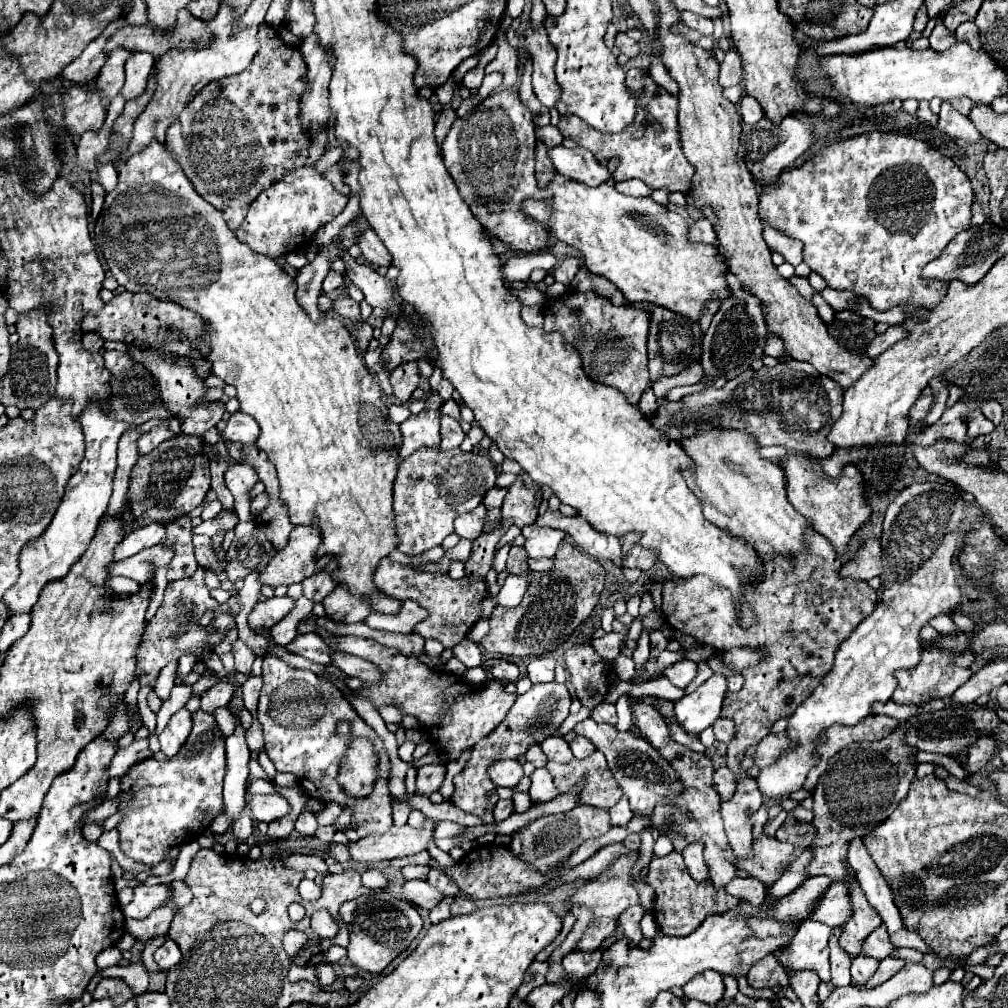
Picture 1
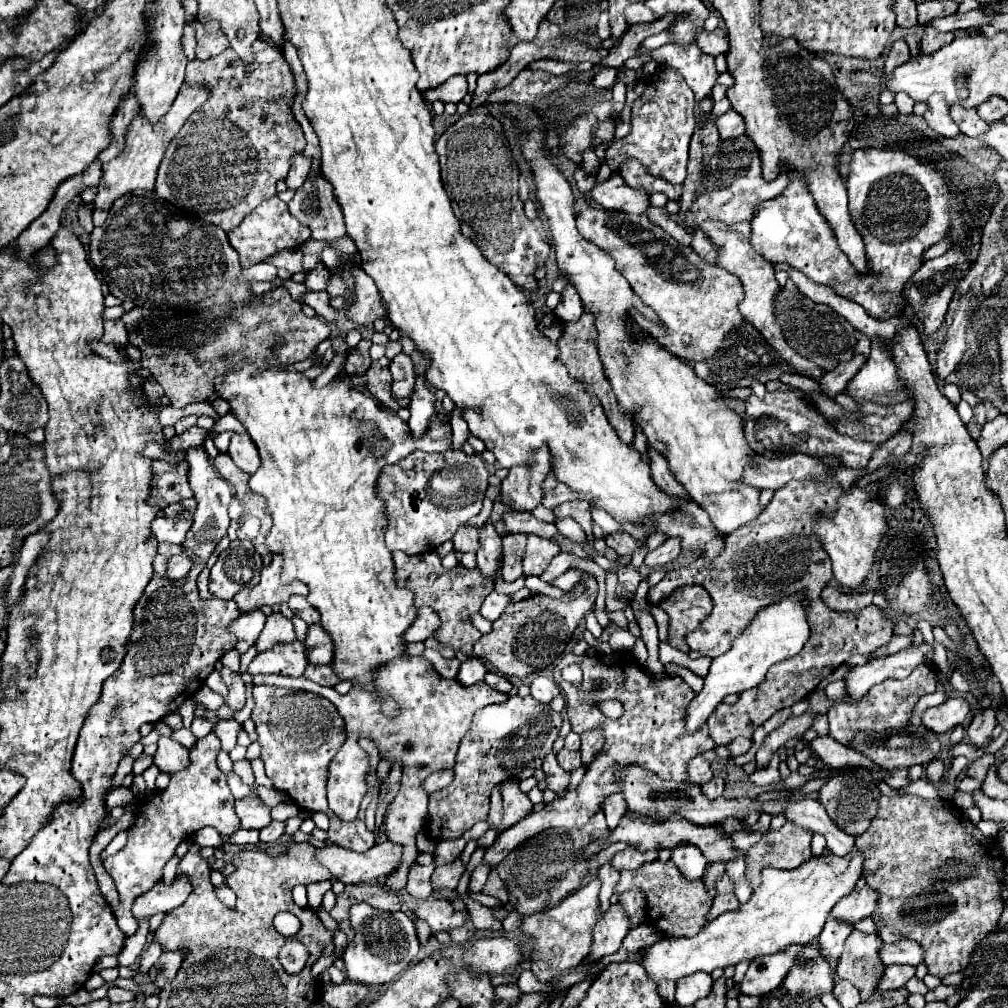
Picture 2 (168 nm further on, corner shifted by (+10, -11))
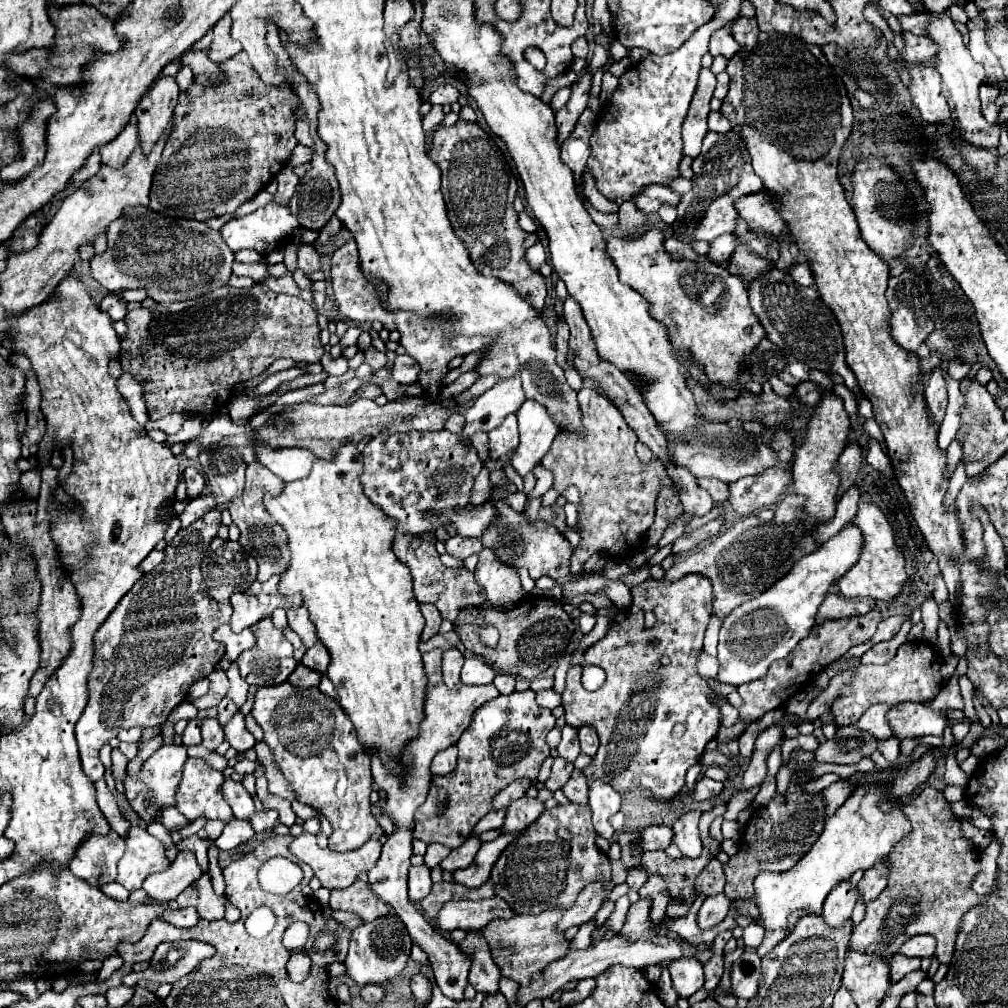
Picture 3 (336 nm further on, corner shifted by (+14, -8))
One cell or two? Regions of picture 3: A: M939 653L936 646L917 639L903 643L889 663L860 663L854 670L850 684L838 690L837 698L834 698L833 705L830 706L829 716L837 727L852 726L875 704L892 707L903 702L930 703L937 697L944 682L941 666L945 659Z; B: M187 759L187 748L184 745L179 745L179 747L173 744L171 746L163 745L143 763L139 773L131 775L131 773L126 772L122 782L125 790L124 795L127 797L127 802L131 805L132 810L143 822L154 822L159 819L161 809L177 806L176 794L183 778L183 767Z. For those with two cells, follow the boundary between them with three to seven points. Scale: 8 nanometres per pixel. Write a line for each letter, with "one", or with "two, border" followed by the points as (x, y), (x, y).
A: one
B: one

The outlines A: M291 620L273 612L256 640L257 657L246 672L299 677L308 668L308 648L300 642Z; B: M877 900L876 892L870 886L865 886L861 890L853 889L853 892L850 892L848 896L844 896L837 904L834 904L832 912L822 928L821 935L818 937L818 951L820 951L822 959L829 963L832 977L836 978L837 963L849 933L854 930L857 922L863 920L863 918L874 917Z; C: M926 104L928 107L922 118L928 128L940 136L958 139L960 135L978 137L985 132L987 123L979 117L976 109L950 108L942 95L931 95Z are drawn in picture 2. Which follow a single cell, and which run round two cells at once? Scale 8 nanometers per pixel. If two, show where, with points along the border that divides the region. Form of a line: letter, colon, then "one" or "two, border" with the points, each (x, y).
A: two, border (298, 641), (277, 644), (259, 652)
B: two, border (831, 914), (835, 921), (844, 922), (848, 926), (853, 927)
C: two, border (951, 108), (949, 110), (950, 118), (962, 134)

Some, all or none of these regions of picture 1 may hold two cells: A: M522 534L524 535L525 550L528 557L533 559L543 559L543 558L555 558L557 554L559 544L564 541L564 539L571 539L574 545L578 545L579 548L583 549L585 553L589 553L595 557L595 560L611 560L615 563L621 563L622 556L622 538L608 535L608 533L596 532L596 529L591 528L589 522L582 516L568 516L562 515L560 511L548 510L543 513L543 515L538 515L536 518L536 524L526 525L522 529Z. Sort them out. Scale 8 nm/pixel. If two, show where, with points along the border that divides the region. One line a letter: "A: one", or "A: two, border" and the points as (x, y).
A: two, border (536, 524), (557, 528), (562, 530), (567, 536)

